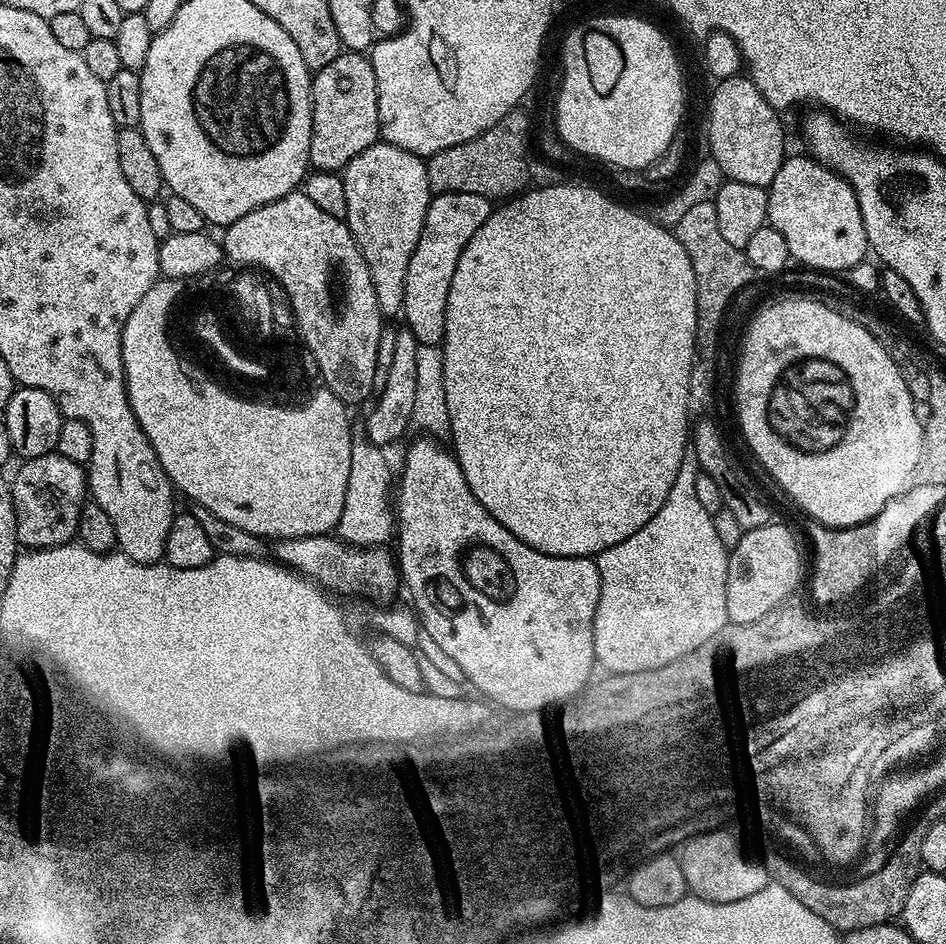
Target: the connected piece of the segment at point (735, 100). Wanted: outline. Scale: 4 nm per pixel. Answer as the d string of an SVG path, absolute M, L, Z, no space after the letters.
M744 74L725 76L715 81L716 89L708 100L708 148L725 177L734 182L767 188L786 158L781 113L766 102L751 78Z

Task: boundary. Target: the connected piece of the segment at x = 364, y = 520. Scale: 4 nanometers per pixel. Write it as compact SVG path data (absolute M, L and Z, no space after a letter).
M366 438L352 442L350 454L350 478L346 486L346 502L338 525L339 539L357 546L384 546L394 536L394 504L388 501L388 487L393 487L394 472L384 464L384 456L377 445Z

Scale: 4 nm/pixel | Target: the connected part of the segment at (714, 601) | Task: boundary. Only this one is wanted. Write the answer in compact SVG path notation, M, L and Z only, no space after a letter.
M695 450L685 452L682 458L682 466L678 466L678 478L674 478L674 486L670 486L670 494L666 494L666 502L662 502L662 510L638 530L638 534L630 534L626 542L618 542L618 546L610 546L610 550L600 553L595 557L600 575L600 593L598 594L598 606L594 614L594 654L596 655L597 665L605 673L613 672L649 672L651 668L660 668L666 662L671 662L673 658L682 658L682 654L690 654L694 646L702 646L706 638L718 634L724 624L729 623L726 614L726 574L728 573L728 554L729 549L722 546L718 539L718 533L714 530L712 521L713 513L708 512L700 505L696 491L696 479L700 473L700 463L698 454Z

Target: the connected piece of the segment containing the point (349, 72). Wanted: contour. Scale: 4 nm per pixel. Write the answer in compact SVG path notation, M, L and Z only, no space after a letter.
M341 51L330 66L322 66L312 77L312 133L310 134L310 150L308 163L317 172L339 173L362 150L381 139L380 119L378 118L378 81L374 78L371 59L367 55Z

